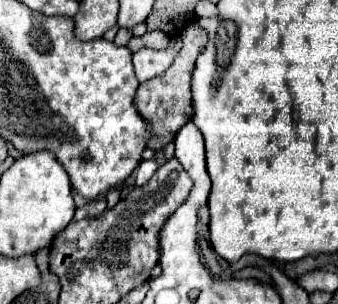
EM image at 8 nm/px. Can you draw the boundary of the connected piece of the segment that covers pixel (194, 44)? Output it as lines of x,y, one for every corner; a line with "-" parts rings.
190,25
182,31
182,41
184,41
184,47
182,47
180,55
176,57
176,61
172,63
172,67
168,71
164,71
162,75
140,83
140,87
136,91
136,99
134,99
138,113
152,123
154,131
152,131
152,139
150,139
148,147
152,147
156,151
160,151
160,149
164,149
164,145
172,143
174,137
178,135
178,131
184,127
184,123
188,123
192,117
190,77
194,71
196,57
200,55
202,47
206,47
206,43
208,43
208,35
202,29

